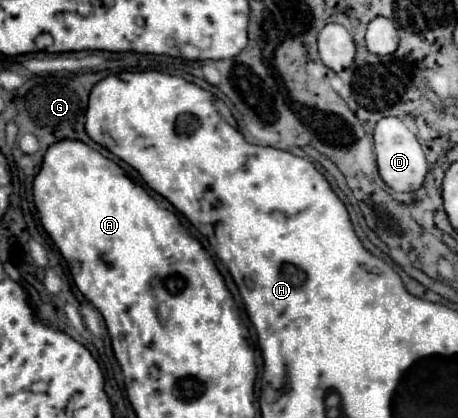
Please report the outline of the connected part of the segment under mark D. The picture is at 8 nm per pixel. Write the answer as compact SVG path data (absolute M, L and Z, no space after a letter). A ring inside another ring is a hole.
M381 118L375 126L375 154L379 174L395 192L415 192L423 186L427 174L427 160L423 150L417 150L417 136L399 118Z

